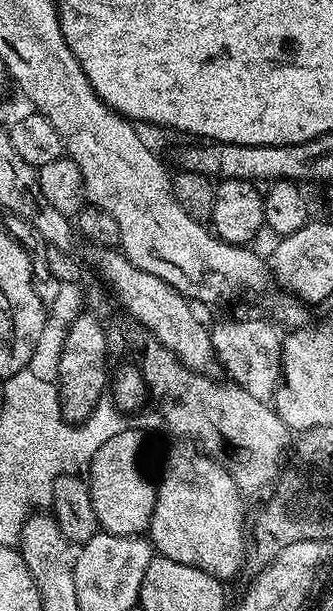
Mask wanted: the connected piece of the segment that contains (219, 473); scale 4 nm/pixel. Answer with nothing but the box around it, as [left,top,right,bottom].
[148,445,248,580]

